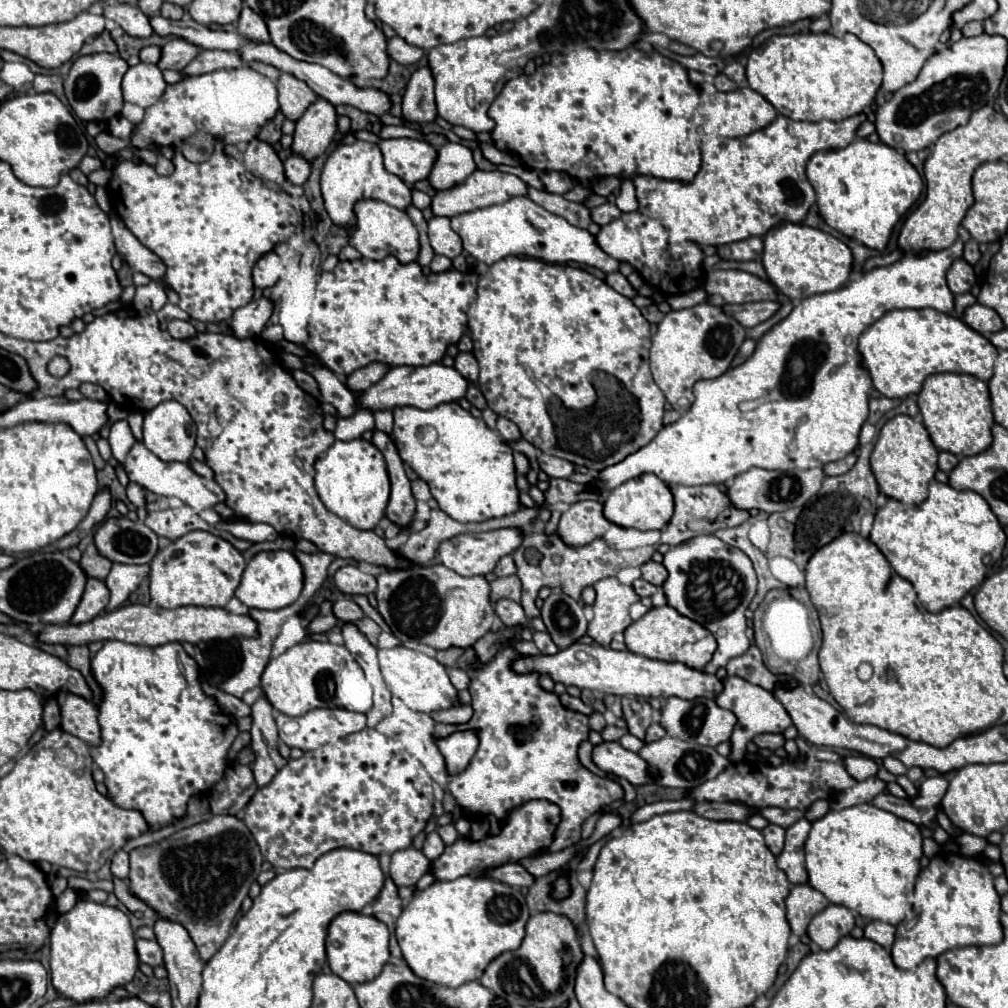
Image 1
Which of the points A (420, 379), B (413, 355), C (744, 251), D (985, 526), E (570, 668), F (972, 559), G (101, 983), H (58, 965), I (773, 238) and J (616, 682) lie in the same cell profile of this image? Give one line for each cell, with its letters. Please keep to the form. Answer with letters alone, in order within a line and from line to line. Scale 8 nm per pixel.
A
B
C
D F
E J
G H
I

